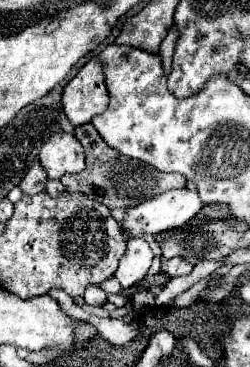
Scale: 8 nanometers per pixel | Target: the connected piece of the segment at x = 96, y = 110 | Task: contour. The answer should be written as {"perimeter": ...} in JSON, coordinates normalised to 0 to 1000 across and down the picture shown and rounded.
{"perimeter":[[[392,158],[352,163],[264,229],[248,251],[248,289],[296,343],[328,343],[424,300],[432,245]]]}

